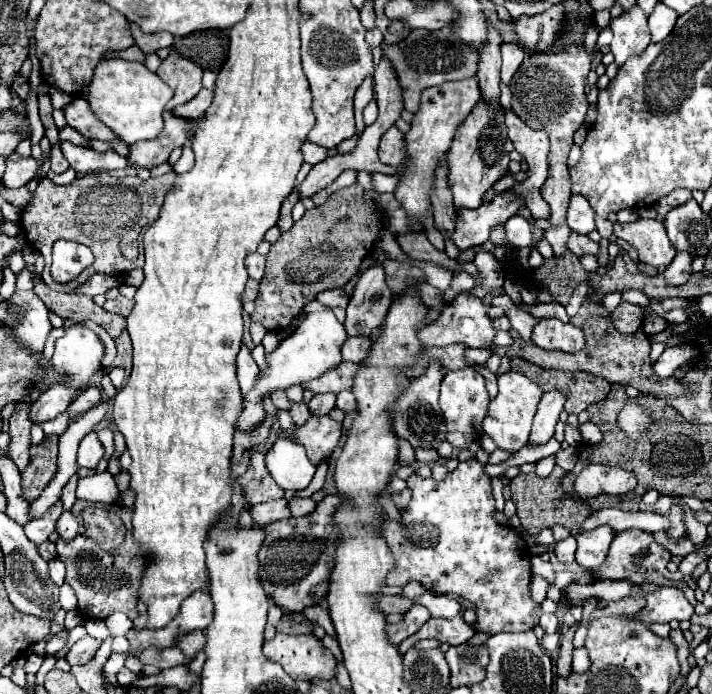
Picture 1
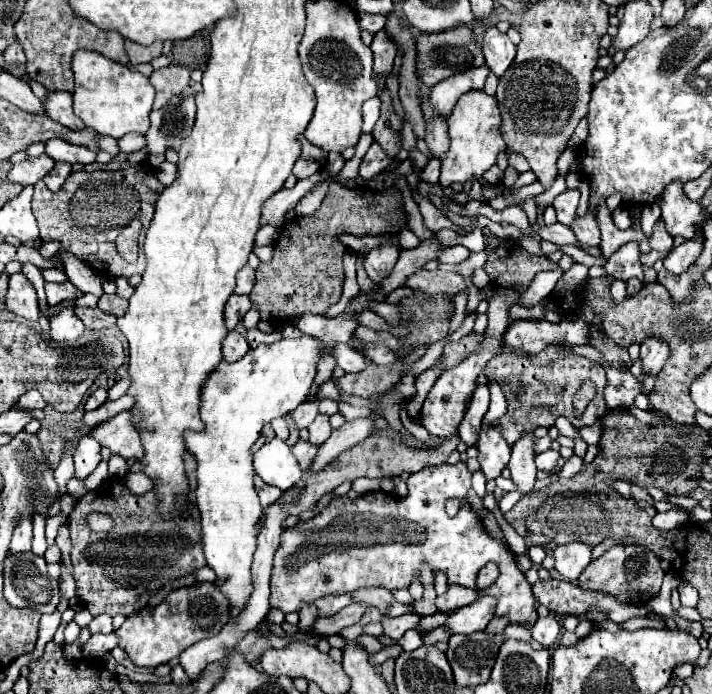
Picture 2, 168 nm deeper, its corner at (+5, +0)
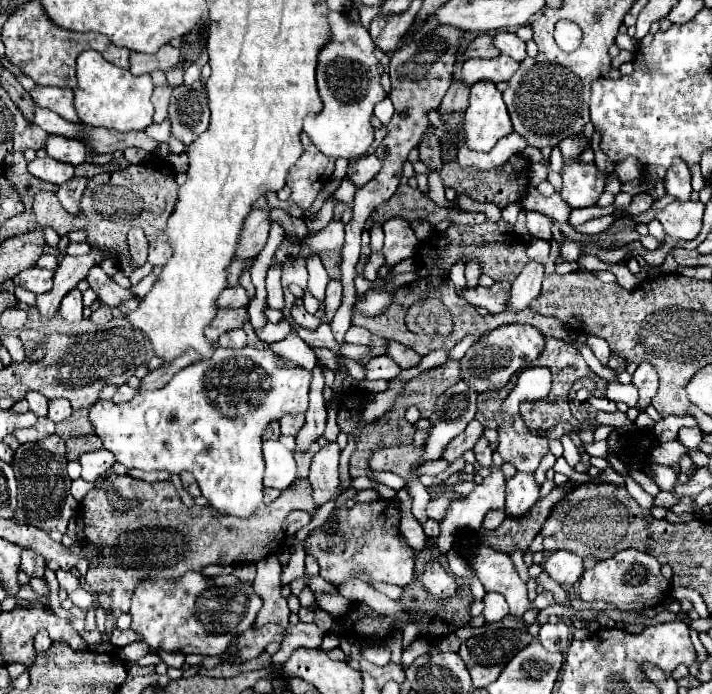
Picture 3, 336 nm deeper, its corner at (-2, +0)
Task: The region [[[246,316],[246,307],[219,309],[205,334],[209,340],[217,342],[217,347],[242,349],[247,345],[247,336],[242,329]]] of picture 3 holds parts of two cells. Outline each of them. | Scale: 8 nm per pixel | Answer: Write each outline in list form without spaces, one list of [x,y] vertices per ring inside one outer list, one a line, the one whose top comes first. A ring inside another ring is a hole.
[[[246,307],[219,309],[210,326],[206,328],[205,334],[209,340],[217,342],[221,334],[229,330],[242,329],[246,316],[248,316]]]
[[[244,329],[229,330],[218,337],[217,347],[242,349],[247,345],[246,338]]]

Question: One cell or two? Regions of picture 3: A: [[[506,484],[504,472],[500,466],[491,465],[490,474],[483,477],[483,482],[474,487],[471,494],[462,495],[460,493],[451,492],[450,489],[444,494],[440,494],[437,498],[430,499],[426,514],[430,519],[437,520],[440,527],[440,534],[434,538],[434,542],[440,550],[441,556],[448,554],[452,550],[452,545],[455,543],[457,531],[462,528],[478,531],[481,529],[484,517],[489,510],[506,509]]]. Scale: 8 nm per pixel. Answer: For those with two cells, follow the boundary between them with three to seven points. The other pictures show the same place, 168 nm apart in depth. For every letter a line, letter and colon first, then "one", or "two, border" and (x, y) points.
A: two, border (465, 495), (462, 500), (455, 500), (449, 506), (441, 522)

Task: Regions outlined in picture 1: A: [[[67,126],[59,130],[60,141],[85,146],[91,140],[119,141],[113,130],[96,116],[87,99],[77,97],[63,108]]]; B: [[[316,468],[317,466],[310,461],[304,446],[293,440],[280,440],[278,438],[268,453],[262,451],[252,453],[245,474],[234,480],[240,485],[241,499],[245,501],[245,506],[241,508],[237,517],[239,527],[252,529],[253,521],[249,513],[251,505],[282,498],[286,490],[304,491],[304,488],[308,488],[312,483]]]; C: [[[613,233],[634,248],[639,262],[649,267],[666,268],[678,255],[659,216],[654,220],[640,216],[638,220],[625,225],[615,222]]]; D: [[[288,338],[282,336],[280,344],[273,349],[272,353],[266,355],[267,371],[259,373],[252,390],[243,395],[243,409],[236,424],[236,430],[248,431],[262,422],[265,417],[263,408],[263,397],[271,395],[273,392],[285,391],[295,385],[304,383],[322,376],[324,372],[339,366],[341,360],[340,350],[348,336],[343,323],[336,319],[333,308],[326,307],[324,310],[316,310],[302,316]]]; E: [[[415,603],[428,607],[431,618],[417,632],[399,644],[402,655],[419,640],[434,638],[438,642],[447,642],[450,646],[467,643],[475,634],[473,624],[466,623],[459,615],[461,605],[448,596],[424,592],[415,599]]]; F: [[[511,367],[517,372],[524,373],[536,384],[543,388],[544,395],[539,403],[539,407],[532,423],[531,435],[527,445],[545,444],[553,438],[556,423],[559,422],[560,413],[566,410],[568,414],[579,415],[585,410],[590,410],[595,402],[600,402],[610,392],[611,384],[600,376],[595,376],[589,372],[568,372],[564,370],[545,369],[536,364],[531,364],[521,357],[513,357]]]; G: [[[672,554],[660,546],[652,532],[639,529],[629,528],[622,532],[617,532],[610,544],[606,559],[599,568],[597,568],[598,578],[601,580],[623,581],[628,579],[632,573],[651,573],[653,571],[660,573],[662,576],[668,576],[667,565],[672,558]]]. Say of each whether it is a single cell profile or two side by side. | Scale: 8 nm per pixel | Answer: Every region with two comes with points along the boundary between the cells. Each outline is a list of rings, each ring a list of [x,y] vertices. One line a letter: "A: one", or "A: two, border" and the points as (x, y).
A: two, border (67, 125), (73, 127), (89, 140)
B: two, border (266, 453), (265, 463), (269, 474), (285, 490)
C: one
D: one
E: two, border (458, 615), (449, 619), (431, 617)
F: two, border (544, 393), (550, 389), (558, 388), (565, 395), (564, 409)
G: one

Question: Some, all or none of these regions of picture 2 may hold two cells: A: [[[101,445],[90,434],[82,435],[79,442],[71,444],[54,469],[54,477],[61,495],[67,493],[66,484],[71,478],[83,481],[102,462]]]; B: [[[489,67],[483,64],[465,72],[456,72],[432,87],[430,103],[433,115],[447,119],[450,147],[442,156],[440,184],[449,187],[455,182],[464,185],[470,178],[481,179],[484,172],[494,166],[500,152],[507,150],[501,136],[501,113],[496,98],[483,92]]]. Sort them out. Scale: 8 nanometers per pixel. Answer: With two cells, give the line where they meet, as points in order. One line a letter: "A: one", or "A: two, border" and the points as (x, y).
A: two, border (76, 445), (73, 448), (72, 454), (74, 476)
B: two, border (481, 89), (470, 89), (467, 91), (454, 104), (447, 118)

